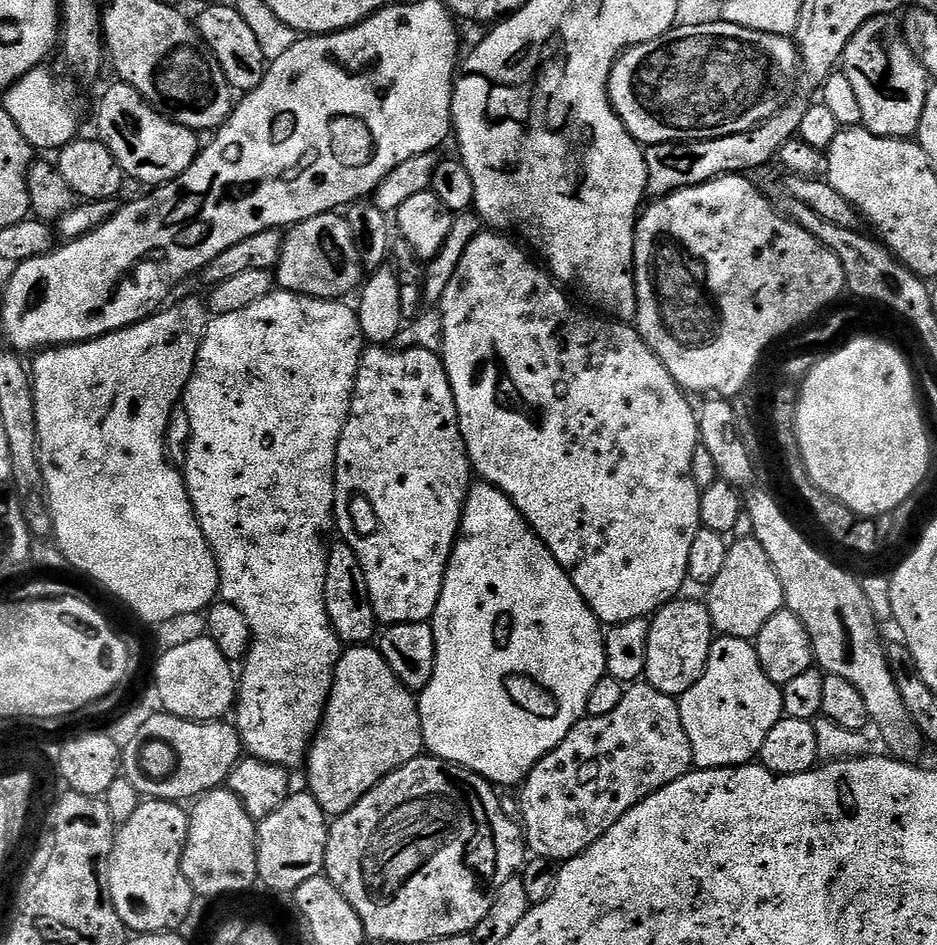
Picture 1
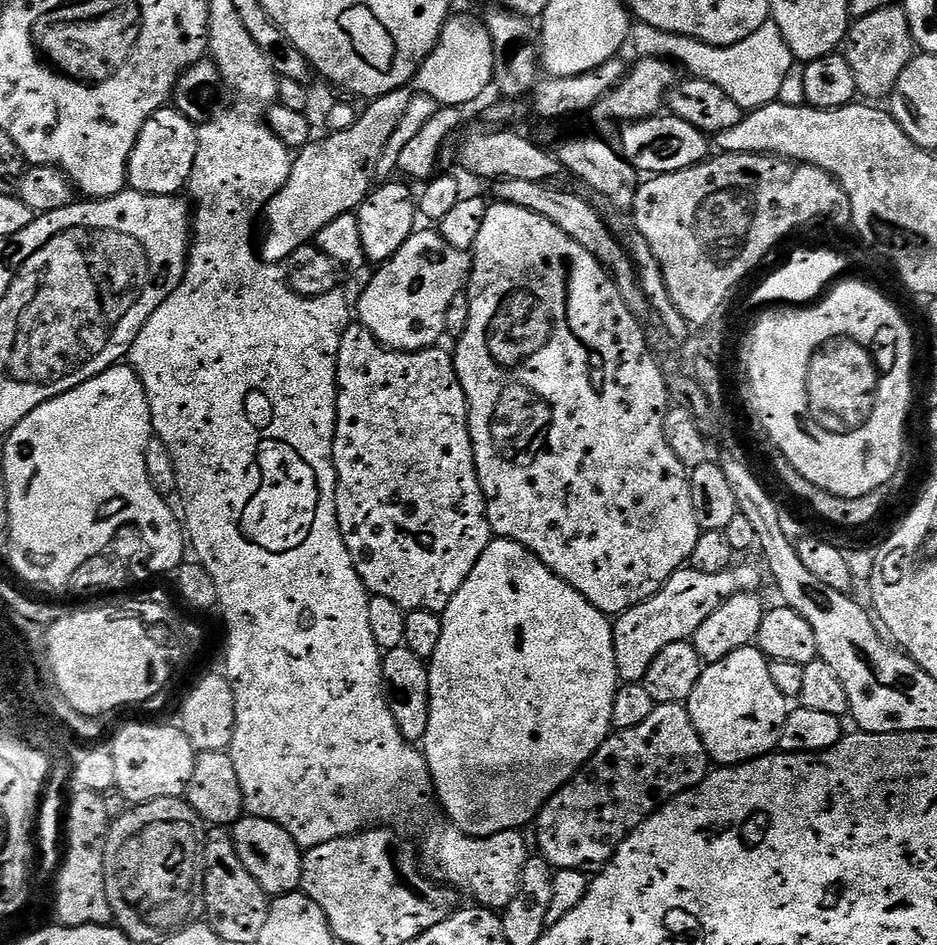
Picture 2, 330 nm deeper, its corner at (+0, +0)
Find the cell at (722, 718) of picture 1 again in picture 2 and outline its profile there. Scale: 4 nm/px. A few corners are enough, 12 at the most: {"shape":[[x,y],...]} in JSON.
{"shape":[[749,646],[686,701],[717,765],[777,751],[790,702]]}

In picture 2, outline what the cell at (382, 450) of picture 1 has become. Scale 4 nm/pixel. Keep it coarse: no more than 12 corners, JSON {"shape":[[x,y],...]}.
{"shape":[[359,322],[336,513],[372,596],[442,614],[494,538],[444,346]]}

